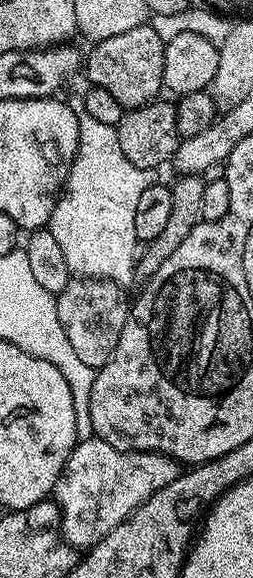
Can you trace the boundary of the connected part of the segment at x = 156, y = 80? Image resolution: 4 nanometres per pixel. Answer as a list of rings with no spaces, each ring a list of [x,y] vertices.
[[[149,24],[133,27],[132,30],[124,31],[119,35],[112,35],[107,39],[101,39],[90,46],[91,50],[85,53],[85,73],[91,80],[90,84],[97,89],[109,91],[117,103],[121,103],[124,111],[136,109],[142,105],[148,105],[151,101],[156,100],[164,92],[163,87],[163,68],[165,67],[165,51],[163,50],[165,42],[157,31]]]

